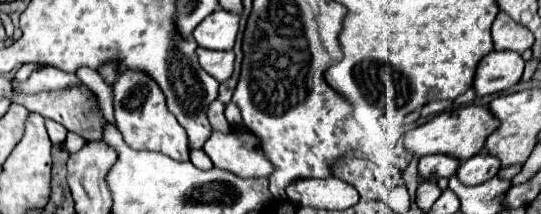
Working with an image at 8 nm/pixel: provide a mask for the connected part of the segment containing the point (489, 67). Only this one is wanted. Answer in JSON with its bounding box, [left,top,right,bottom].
[473,51,525,97]

